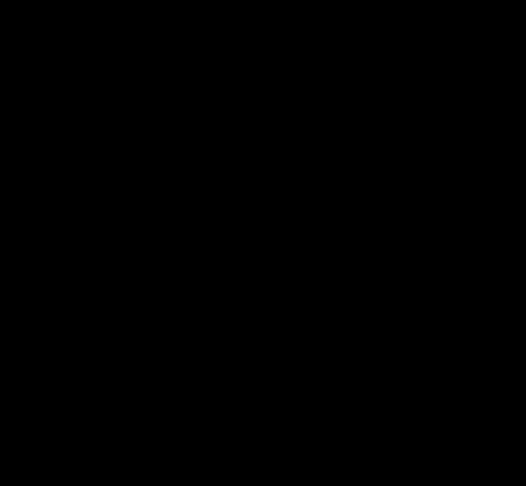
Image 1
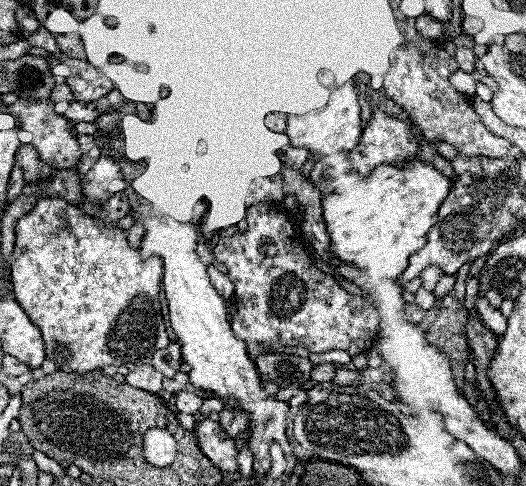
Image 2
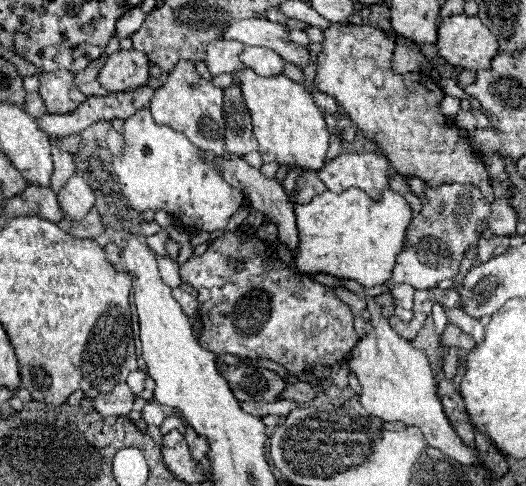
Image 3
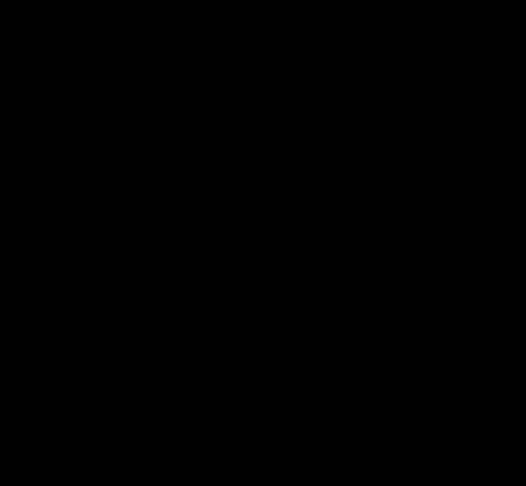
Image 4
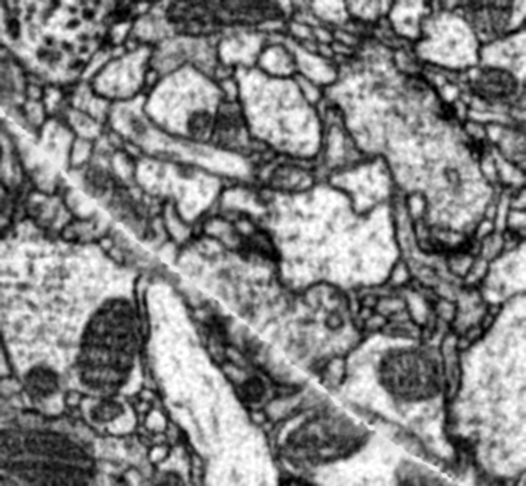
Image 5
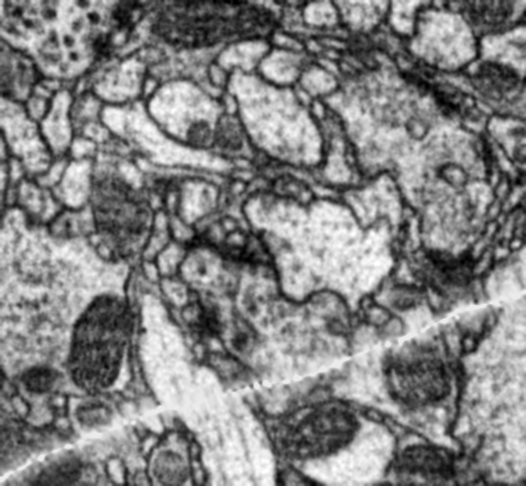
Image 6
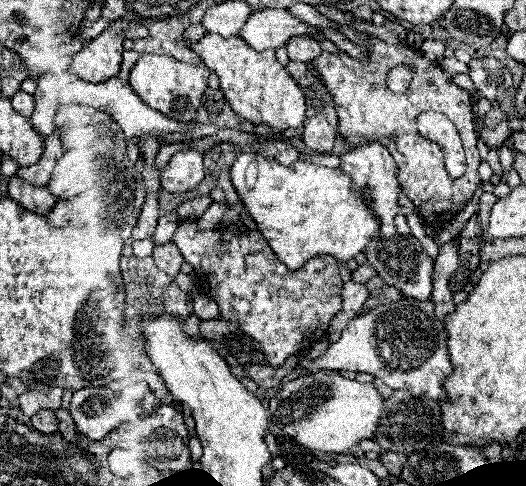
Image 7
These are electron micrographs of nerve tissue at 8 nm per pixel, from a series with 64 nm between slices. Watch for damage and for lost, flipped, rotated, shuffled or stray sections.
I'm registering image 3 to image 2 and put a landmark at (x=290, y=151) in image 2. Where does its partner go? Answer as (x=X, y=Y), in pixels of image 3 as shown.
(x=261, y=167)

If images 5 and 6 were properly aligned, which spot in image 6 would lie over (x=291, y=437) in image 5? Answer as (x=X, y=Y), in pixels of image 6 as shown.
(x=291, y=430)

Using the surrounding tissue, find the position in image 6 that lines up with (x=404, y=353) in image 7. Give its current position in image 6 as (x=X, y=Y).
(x=413, y=395)

